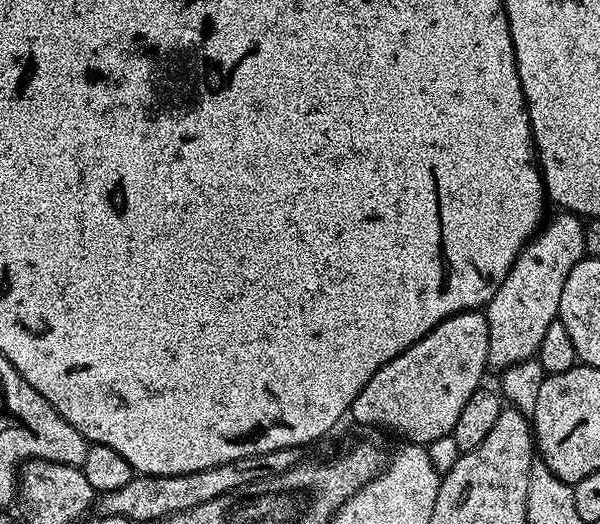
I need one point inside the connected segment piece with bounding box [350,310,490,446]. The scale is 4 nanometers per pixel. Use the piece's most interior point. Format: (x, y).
(418, 396)

